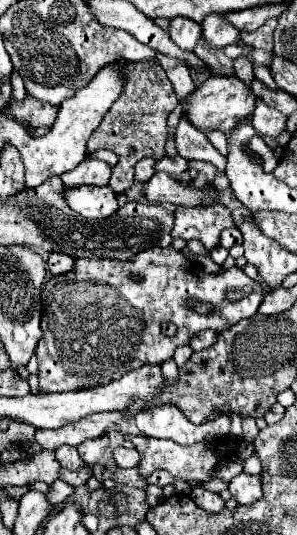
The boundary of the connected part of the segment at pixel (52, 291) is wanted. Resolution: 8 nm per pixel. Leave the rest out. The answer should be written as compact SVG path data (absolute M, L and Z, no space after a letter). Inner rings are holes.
M153 246L149 250L139 252L129 262L117 262L117 260L85 260L79 258L75 262L75 270L71 274L53 276L43 286L43 338L37 344L37 360L39 360L39 394L59 394L59 392L71 392L81 388L93 388L97 384L107 384L123 374L127 374L133 368L143 366L145 362L151 364L163 364L165 360L171 360L177 346L189 344L191 338L201 330L225 330L233 324L237 324L243 318L251 318L257 314L261 306L261 298L265 296L263 288L251 280L241 268L231 268L225 272L209 274L201 268L201 264L187 260L179 250L173 246L161 248ZM249 288L249 294L245 294L241 300L231 302L227 298L229 290ZM189 302L211 302L215 310L211 314L199 314L195 312ZM165 322L173 322L177 326L175 336L167 336L161 332L161 326Z

